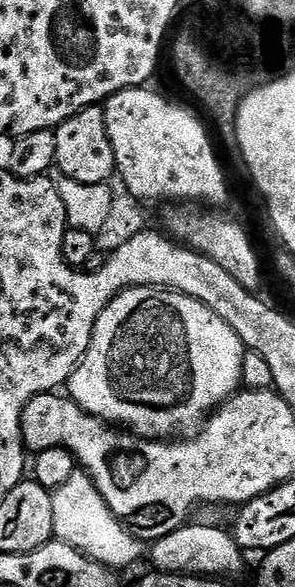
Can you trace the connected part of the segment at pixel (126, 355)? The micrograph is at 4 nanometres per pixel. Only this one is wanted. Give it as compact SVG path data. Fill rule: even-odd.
M131 287L117 295L104 313L100 313L88 353L78 362L70 378L68 395L97 419L129 429L143 439L166 441L193 432L239 390L243 354L238 334L200 301L179 291Z

